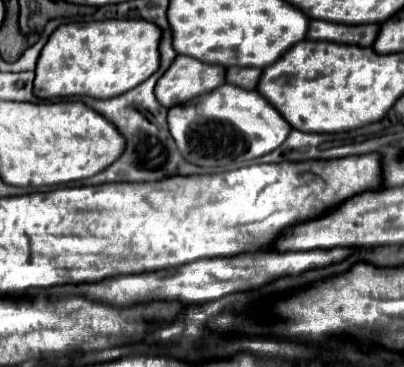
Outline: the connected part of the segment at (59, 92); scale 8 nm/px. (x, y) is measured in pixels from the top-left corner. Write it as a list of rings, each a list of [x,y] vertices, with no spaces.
[[[91,21],[59,25],[45,43],[37,67],[33,93],[39,99],[95,97],[111,99],[137,87],[159,69],[161,29],[149,21]]]

